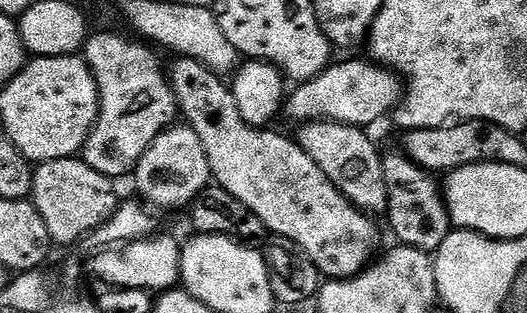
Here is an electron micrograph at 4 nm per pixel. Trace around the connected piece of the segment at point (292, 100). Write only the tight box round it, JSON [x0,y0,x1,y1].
[282,60,405,126]

